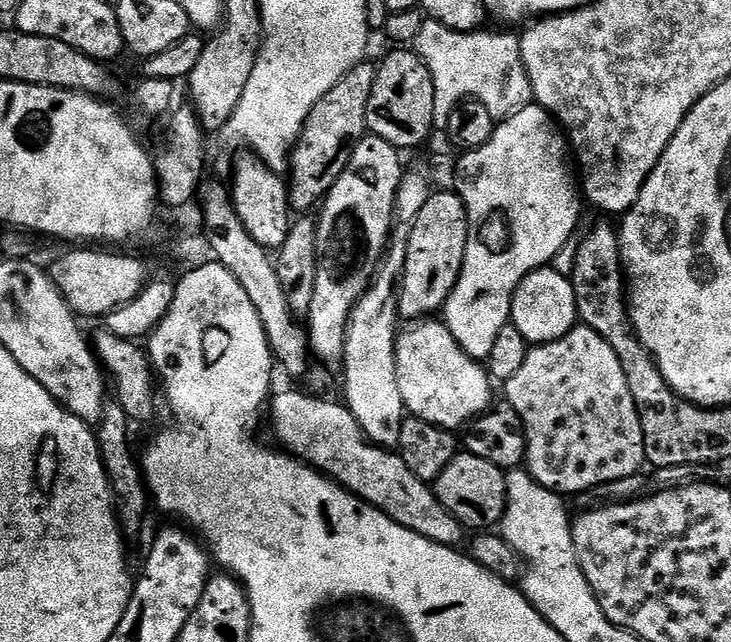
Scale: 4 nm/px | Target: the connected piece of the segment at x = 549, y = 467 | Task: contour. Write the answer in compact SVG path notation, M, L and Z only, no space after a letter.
M577 326L561 339L549 344L537 344L529 347L526 354L526 362L522 362L522 367L518 369L518 374L510 378L510 382L503 385L502 392L508 395L507 407L517 416L520 424L524 428L524 441L526 442L526 470L542 486L546 486L551 492L558 492L568 498L575 498L582 492L588 492L591 488L597 488L610 482L618 482L622 478L630 478L641 471L640 467L645 467L644 458L644 435L640 425L640 416L636 413L636 403L634 402L630 390L626 386L626 376L618 358L610 346L598 333L583 326Z

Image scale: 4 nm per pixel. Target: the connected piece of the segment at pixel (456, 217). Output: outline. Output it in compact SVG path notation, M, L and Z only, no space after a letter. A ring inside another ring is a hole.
M433 191L412 223L406 246L406 266L398 285L398 316L404 322L431 317L443 309L460 277L468 241L468 215L455 191Z

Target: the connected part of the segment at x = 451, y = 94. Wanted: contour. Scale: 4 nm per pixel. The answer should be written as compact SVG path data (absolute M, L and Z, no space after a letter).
M430 18L413 40L412 50L423 60L434 82L435 131L447 131L450 114L464 101L481 104L497 122L533 101L529 76L521 60L519 37L484 31L456 32Z

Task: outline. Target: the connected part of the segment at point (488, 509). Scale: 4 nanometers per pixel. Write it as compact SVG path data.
M461 451L434 482L434 491L445 510L468 530L492 530L504 519L506 510L505 469L486 462L486 458Z

